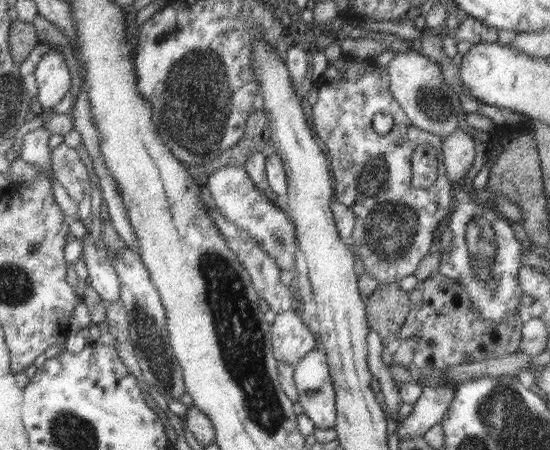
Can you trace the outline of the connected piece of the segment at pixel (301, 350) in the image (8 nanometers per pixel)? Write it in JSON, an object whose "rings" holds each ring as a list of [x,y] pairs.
{"rings":[[[295,308],[275,316],[271,325],[271,343],[278,361],[295,366],[305,354],[316,349],[317,337],[304,325]]]}

